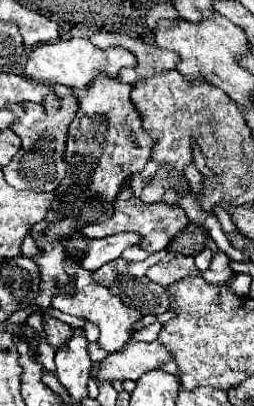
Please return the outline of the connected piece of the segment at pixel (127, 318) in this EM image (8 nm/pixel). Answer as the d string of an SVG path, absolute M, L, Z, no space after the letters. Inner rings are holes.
M70 258L64 260L64 272L66 272L66 276L70 276L70 282L66 286L58 288L58 292L52 296L52 306L64 314L82 316L82 318L94 322L100 328L100 338L98 338L100 348L106 348L106 350L122 348L124 342L128 342L128 338L132 336L132 332L130 332L132 324L142 318L140 312L126 308L122 304L122 300L118 296L114 296L106 286L92 280L94 272L82 268L78 262L74 262Z

